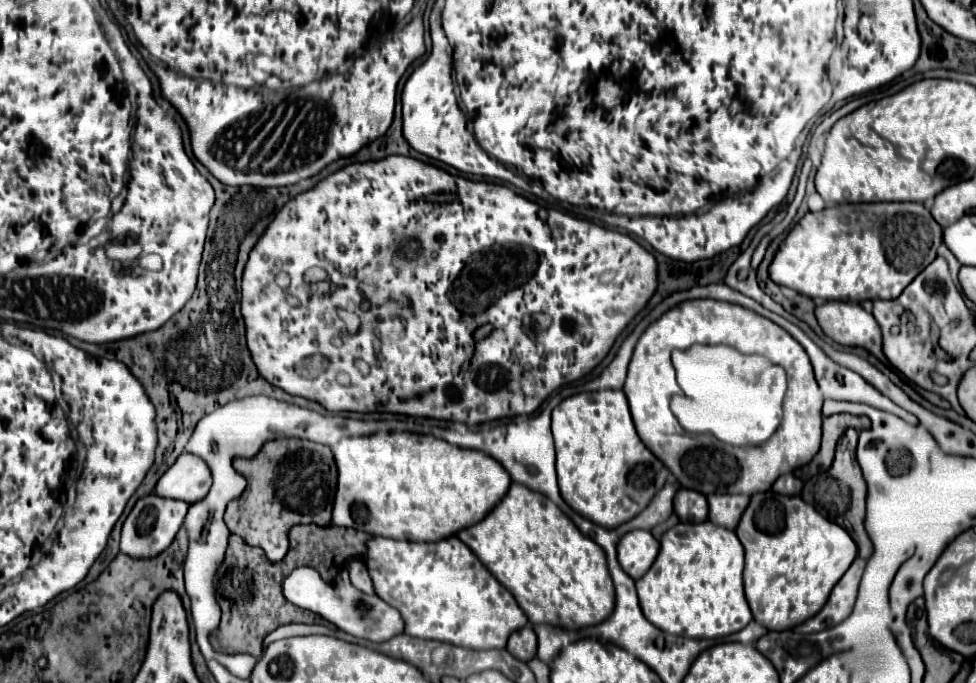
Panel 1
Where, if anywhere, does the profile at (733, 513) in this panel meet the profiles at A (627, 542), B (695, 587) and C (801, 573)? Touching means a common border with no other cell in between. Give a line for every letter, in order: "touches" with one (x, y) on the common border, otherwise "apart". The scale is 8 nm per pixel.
A: apart
B: touches (720, 525)
C: touches (742, 513)

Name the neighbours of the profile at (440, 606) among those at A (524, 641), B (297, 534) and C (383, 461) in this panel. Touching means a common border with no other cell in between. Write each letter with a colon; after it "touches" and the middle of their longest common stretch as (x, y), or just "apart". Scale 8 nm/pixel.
A: touches (513, 632)
B: touches (366, 547)
C: touches (413, 541)

